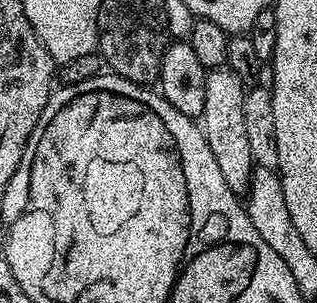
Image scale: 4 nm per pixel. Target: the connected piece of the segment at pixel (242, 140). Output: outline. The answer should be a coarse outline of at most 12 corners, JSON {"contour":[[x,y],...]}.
{"contour":[[208,70],[203,136],[225,185],[246,196],[257,166],[245,129],[245,84]]}

